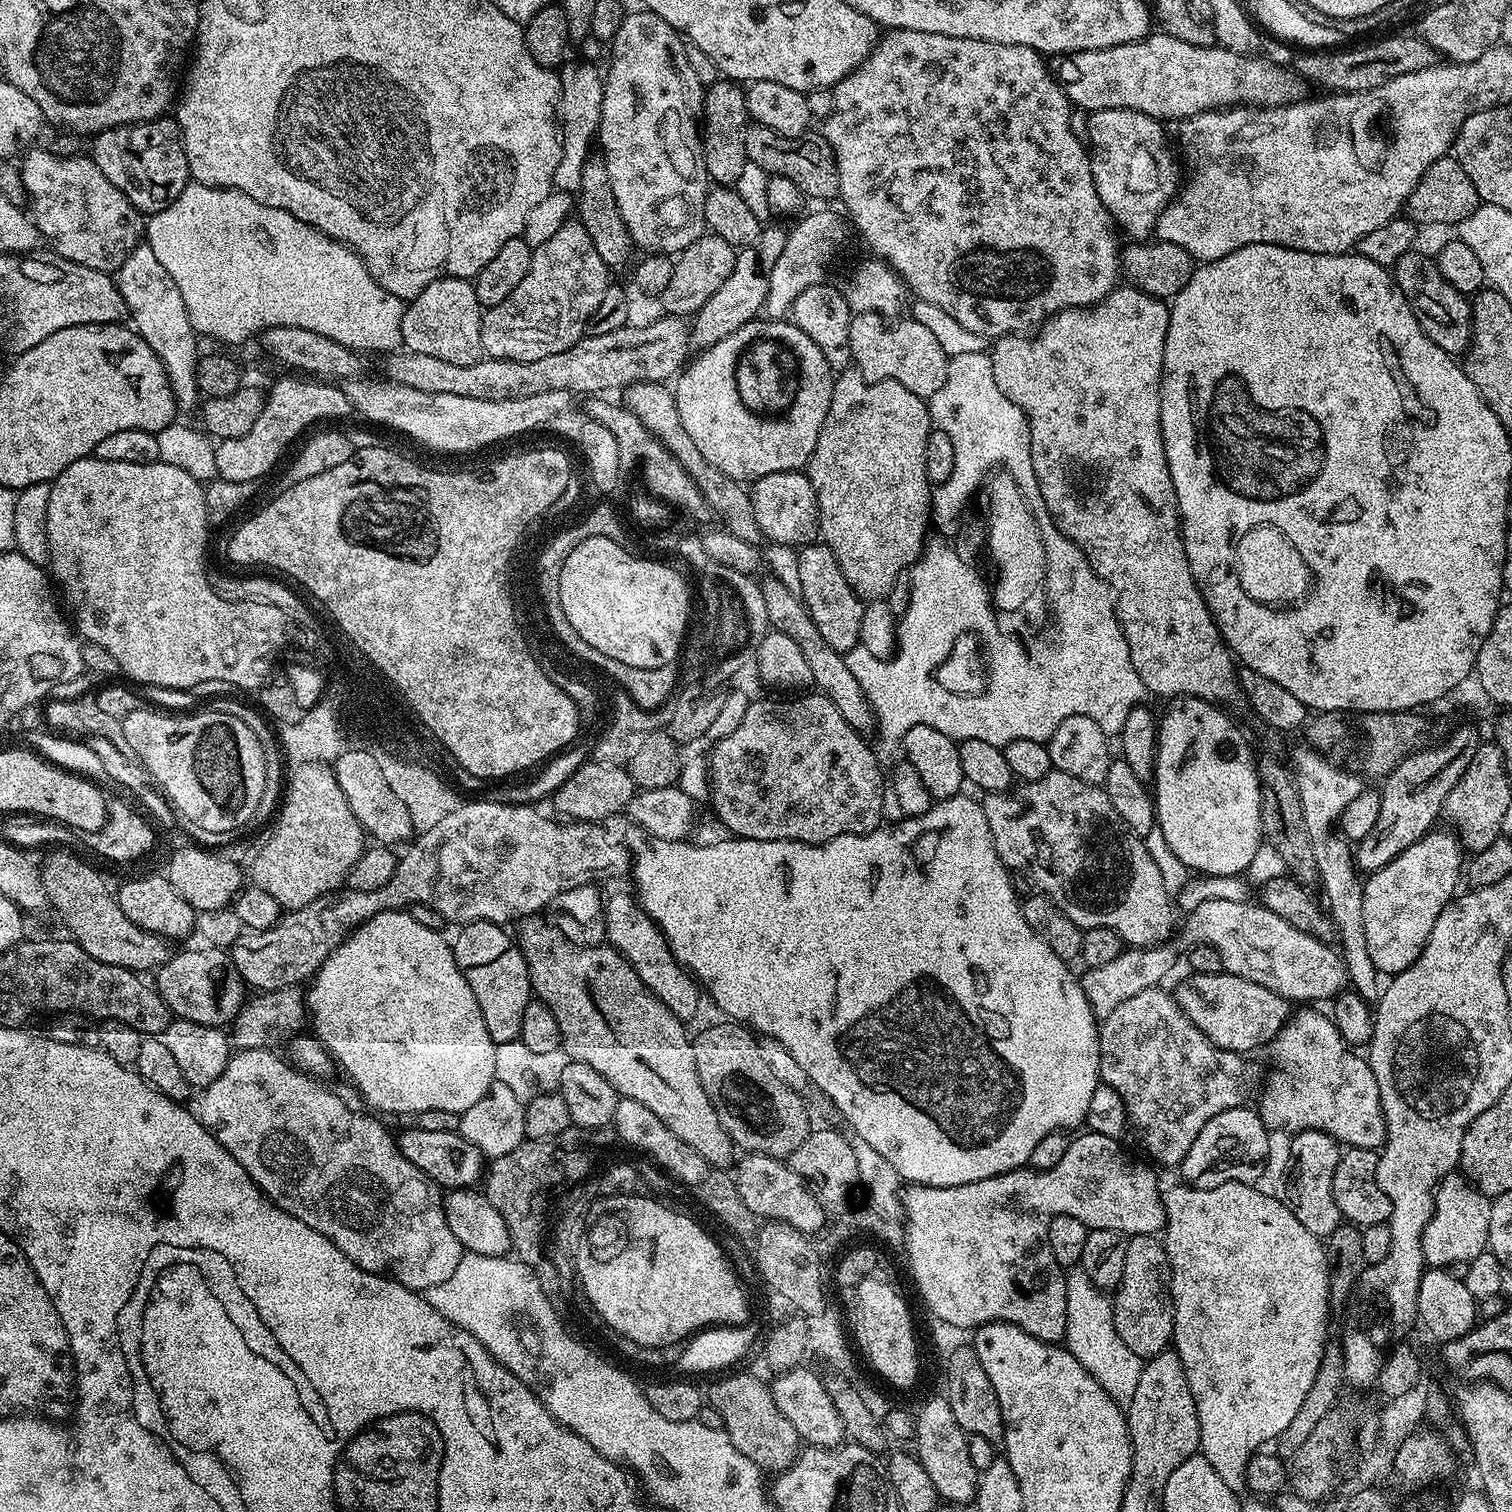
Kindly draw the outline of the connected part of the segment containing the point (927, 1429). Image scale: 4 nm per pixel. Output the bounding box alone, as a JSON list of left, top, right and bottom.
[914,1395,978,1506]

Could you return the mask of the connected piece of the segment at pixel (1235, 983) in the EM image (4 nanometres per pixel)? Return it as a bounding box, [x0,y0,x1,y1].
[1174,971,1290,1054]

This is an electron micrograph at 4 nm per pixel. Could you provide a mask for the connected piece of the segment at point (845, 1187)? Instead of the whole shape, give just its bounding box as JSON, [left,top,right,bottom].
[786,1128,860,1217]

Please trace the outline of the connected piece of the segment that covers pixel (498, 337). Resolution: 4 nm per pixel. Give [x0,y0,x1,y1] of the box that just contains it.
[481,219,610,362]

